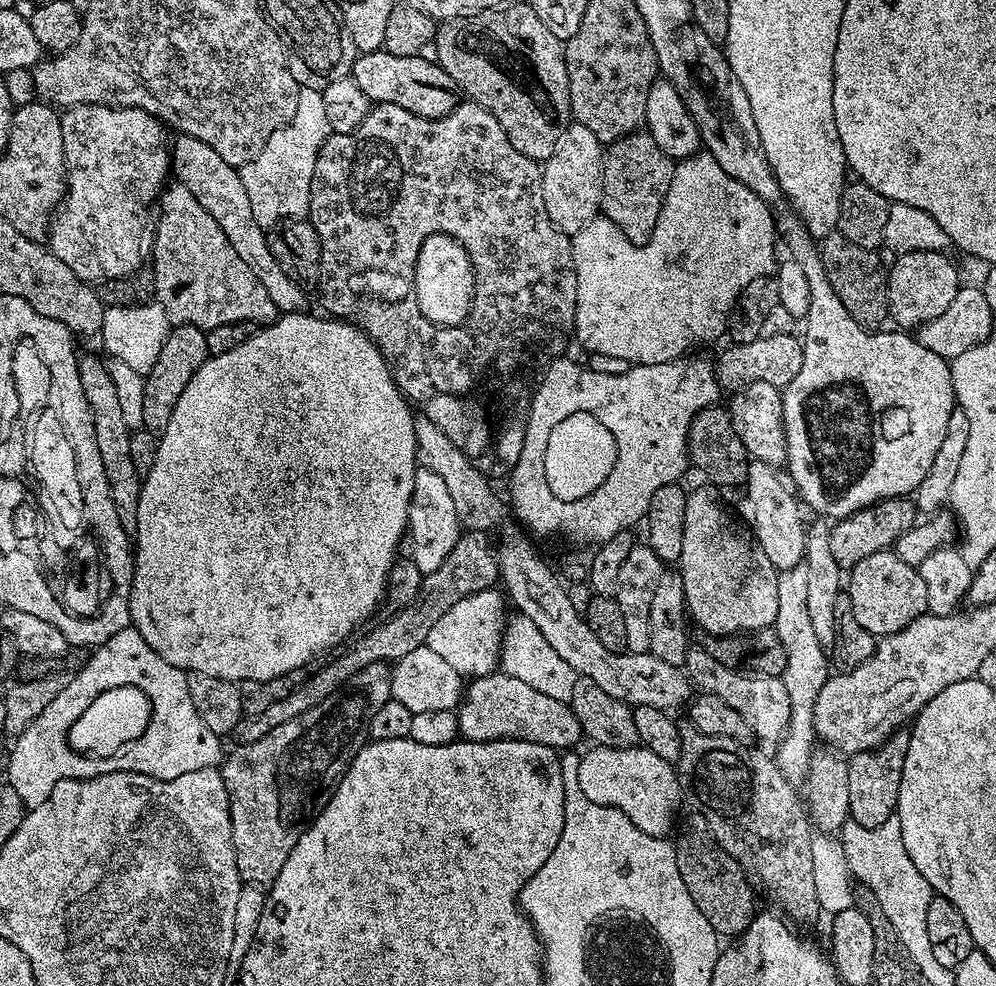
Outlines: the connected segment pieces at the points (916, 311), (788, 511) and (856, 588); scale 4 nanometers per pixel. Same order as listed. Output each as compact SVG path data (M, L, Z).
M902 252L888 268L888 314L900 330L915 330L944 313L954 302L954 294L962 287L960 272L942 252Z
M752 460L748 466L748 479L744 481L742 491L748 495L748 512L752 515L750 532L759 544L762 554L770 558L777 570L801 567L806 539L805 513L795 491L786 483L785 477L777 469L766 466L766 462Z
M889 550L870 554L870 558L862 558L858 566L850 570L846 580L846 594L850 598L850 606L854 618L858 618L858 626L877 638L889 636L914 622L914 618L928 612L926 598L926 582L922 582L919 567L907 565L895 551Z

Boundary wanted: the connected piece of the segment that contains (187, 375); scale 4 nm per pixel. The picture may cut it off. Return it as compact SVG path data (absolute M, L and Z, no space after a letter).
M178 324L169 331L166 342L162 342L162 350L158 350L158 359L154 361L154 366L150 366L144 377L143 431L158 438L166 430L166 426L170 426L170 414L174 414L174 406L178 406L178 398L182 398L182 390L186 390L190 378L194 378L194 374L209 355L205 329L195 328L189 324Z

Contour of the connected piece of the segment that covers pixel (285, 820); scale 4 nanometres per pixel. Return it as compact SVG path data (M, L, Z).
M384 662L371 664L351 676L338 691L330 694L330 698L318 702L318 706L306 709L290 722L274 726L255 742L235 745L234 750L225 755L220 769L231 812L235 864L243 883L266 888L276 880L305 826L311 824L328 805L328 798L344 777L344 771L364 747L374 714L378 714L378 710L382 710L382 706L391 699L392 673L389 665Z

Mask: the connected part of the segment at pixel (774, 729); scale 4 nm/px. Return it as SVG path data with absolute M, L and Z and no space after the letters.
M689 647L688 657L683 662L686 675L701 693L709 692L746 718L753 737L759 740L779 741L788 730L790 718L790 702L786 694L783 679L779 676L753 676L747 672L730 670L722 666L722 662L714 662L710 654L704 652L703 647Z

